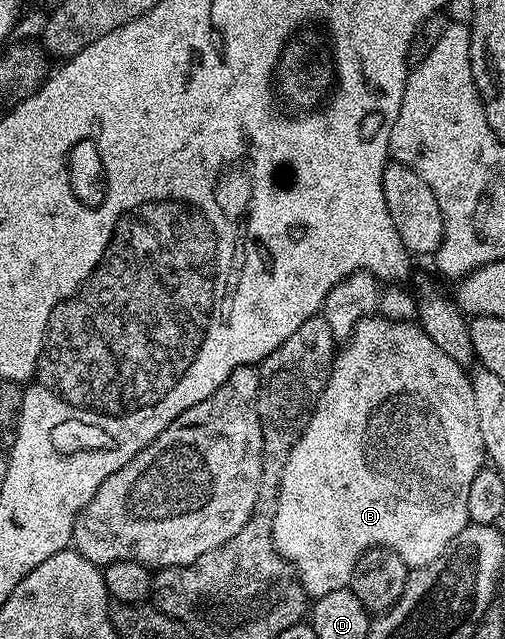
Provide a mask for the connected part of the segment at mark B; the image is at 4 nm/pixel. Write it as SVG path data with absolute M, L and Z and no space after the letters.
M380 314L366 316L351 332L345 341L347 348L338 353L337 367L332 371L331 379L327 381L327 392L343 392L343 404L335 408L339 416L343 416L343 424L315 424L308 422L299 441L289 450L289 458L285 468L281 470L281 482L277 494L277 514L273 514L273 542L275 549L280 552L284 560L295 570L308 597L318 598L325 594L333 594L333 590L348 587L351 575L357 566L357 558L365 554L370 548L388 548L397 554L407 564L408 569L420 568L433 558L441 558L445 554L445 546L465 530L469 523L467 519L467 503L469 502L469 485L473 477L485 466L485 453L481 442L481 426L477 422L477 402L473 402L473 386L471 377L465 368L449 358L448 354L423 332L415 322L387 320Z

